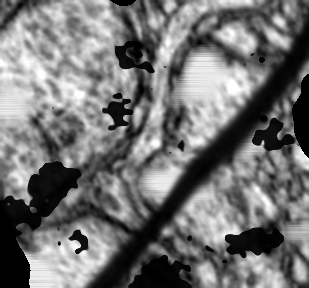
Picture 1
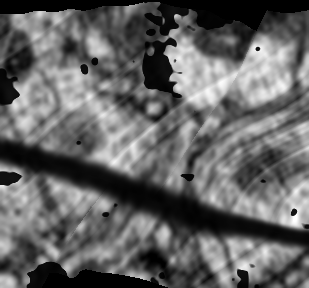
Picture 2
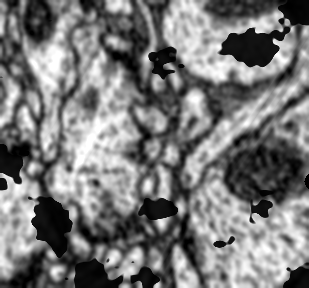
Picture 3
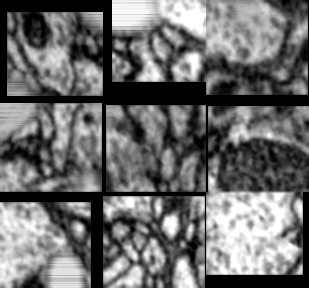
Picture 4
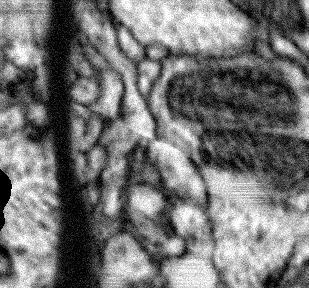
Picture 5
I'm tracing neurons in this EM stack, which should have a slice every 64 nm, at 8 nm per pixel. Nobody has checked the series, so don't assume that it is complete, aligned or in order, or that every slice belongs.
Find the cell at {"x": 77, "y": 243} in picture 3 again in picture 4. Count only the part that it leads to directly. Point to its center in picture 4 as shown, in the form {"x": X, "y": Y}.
{"x": 79, "y": 227}

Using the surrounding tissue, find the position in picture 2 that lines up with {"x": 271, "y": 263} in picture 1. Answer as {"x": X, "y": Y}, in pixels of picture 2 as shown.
{"x": 22, "y": 38}

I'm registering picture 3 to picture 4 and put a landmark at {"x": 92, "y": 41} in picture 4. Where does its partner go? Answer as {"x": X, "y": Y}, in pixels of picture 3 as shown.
{"x": 102, "y": 25}

